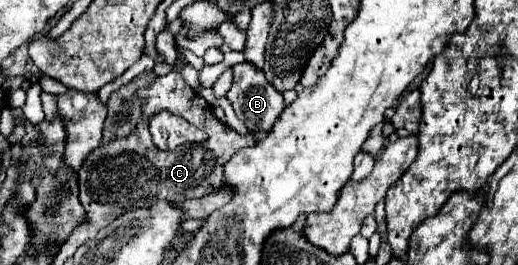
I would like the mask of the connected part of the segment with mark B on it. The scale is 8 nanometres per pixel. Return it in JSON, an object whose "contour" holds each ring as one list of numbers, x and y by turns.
{"contour":[[242,61,242,63,238,63,238,65,232,67,232,73,234,73,234,81,232,81,232,87,226,93,226,97,230,99,230,103,232,103,238,119,244,121,250,131,268,131,268,129,272,129,272,125,276,123,276,119,284,111,282,93,276,91,274,87,270,87,270,83,266,83,264,73,258,71,252,63]]}

